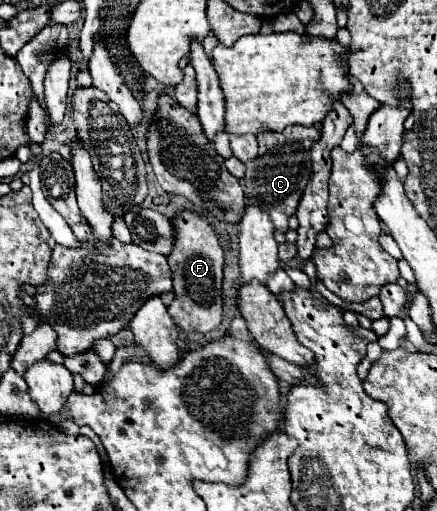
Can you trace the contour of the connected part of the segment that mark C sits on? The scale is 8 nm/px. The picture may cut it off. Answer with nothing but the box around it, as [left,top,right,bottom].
[241,127,319,233]

